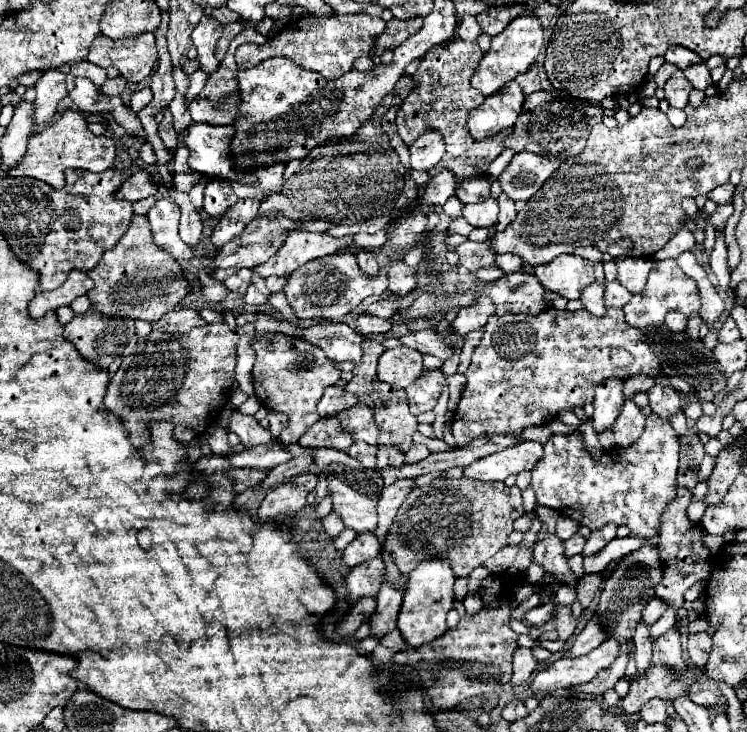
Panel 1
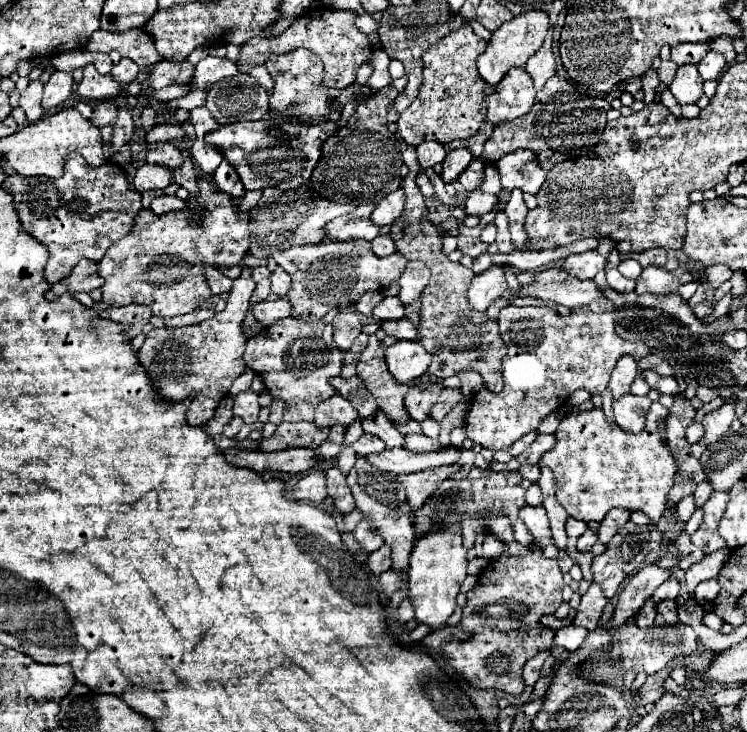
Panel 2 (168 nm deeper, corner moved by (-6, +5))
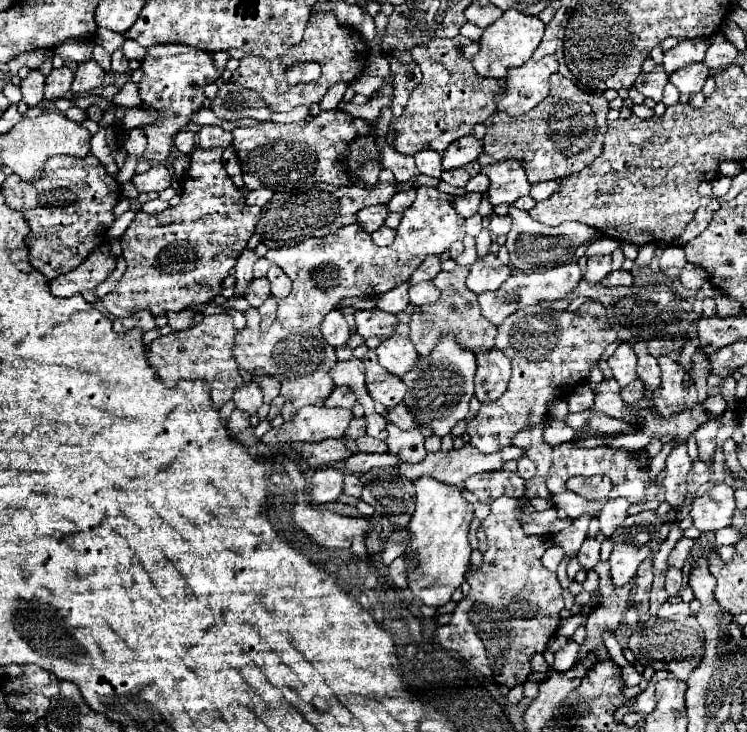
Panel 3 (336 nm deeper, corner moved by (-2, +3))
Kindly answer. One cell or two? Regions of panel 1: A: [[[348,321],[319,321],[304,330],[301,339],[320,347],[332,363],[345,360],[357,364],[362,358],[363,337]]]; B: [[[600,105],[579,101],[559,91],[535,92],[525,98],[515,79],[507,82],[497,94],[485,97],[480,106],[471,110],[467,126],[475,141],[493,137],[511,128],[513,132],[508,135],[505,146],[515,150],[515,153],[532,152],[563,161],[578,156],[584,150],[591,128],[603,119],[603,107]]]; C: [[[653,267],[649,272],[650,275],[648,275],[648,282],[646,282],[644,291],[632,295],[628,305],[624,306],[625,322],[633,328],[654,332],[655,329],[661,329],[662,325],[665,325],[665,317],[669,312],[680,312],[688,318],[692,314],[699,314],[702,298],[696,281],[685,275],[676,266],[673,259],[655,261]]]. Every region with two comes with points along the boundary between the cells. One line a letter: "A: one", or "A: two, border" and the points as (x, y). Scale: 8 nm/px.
A: one
B: two, border (525, 98), (522, 102), (521, 110), (513, 123), (513, 128)
C: one

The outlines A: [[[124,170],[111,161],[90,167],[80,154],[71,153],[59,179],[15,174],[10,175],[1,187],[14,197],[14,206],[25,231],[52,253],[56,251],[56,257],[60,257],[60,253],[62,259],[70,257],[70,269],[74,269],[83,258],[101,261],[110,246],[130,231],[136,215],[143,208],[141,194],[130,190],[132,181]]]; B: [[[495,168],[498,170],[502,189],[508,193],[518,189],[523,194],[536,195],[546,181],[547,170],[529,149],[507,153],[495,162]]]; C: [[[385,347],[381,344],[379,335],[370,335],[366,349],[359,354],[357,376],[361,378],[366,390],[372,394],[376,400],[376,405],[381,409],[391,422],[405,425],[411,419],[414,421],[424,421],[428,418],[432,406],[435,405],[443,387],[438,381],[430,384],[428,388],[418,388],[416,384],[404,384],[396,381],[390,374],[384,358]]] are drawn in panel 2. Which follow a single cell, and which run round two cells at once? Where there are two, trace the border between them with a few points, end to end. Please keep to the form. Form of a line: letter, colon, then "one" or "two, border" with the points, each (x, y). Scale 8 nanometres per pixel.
A: one
B: one
C: two, border (410, 385), (405, 392), (403, 400), (405, 410), (410, 419)

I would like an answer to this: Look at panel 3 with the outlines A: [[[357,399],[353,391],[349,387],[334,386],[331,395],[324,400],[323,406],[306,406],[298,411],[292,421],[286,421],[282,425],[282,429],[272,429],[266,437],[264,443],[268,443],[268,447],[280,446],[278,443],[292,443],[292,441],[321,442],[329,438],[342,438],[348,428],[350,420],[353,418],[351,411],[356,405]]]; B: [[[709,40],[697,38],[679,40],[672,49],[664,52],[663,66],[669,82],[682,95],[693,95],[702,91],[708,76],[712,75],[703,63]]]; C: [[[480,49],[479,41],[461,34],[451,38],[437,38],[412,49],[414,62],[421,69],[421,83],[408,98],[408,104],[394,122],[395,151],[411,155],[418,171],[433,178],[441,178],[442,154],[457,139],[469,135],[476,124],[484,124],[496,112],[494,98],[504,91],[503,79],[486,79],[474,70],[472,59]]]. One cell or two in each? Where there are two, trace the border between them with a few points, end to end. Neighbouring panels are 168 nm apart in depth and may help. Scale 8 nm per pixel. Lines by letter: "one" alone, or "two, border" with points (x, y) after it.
A: two, border (323, 406), (340, 407), (350, 410)
B: two, border (702, 62), (686, 64), (677, 68), (669, 76)
C: two, border (441, 154), (437, 150), (423, 148), (412, 155)

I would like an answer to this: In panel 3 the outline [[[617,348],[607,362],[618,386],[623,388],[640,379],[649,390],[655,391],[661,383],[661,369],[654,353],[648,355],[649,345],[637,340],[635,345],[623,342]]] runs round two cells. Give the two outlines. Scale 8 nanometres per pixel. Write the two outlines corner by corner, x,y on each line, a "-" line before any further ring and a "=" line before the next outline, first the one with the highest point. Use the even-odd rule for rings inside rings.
637,340
633,348
637,357
637,379
640,379
649,390
655,391
661,383
661,369
658,366
657,359
653,356
654,353
650,352
648,355
646,348
649,349
649,345
641,340
=
620,343
617,348
607,362
614,380
620,388
623,388
638,377
636,371
637,357
631,343

